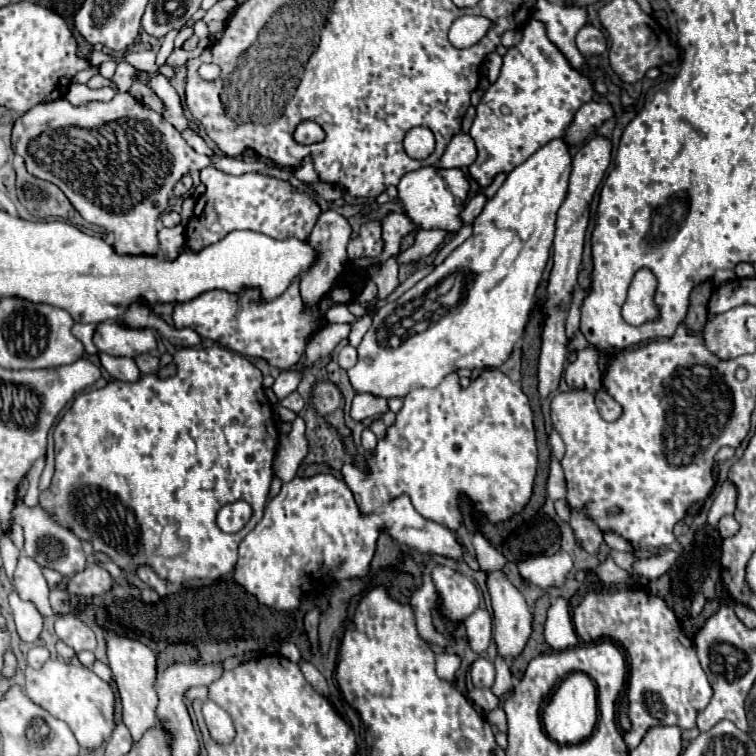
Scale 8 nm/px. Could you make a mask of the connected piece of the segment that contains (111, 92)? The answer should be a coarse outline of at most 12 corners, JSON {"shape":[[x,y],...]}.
{"shape":[[73,83],[67,101],[83,105],[89,101],[111,101],[113,87],[91,89],[83,83]]}

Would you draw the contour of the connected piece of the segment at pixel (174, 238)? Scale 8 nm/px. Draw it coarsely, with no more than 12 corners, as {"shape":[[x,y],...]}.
{"shape":[[163,227],[157,233],[161,251],[175,259],[185,243],[185,227]]}

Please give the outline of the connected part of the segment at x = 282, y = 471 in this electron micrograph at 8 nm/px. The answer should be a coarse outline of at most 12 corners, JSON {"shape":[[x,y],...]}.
{"shape":[[297,416],[279,438],[273,471],[283,483],[297,475],[309,444]]}

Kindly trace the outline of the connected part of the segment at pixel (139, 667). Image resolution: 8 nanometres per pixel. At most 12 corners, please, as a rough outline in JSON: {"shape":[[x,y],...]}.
{"shape":[[109,633],[123,723],[137,743],[157,725],[155,659]]}

